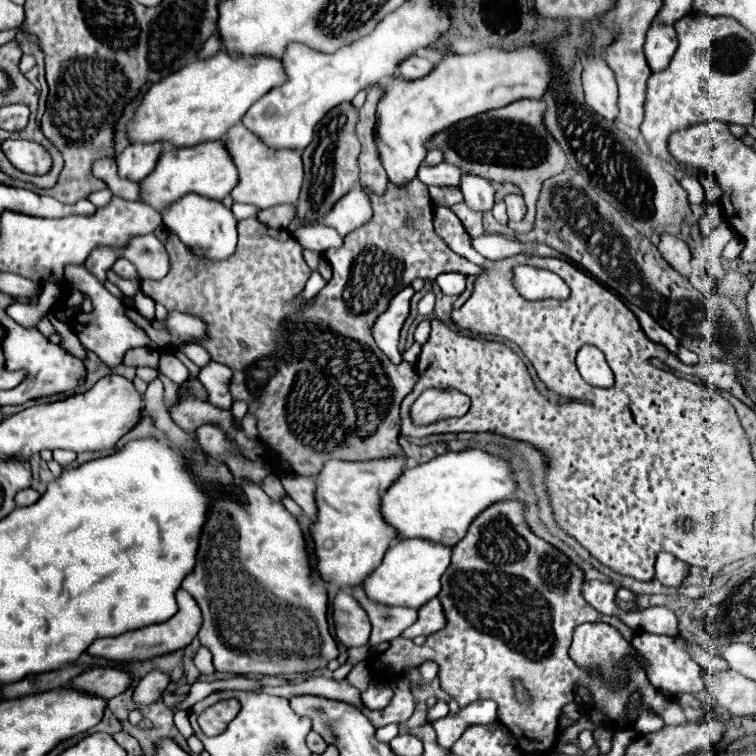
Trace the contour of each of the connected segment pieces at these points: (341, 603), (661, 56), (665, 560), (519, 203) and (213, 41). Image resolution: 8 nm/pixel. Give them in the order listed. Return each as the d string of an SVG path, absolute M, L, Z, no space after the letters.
M340 591L334 599L336 637L346 647L360 647L368 641L370 619L348 591Z
M654 21L646 33L646 43L644 43L644 55L650 69L652 71L666 69L676 47L678 47L678 39L674 27Z
M662 553L656 559L656 577L664 577L666 587L678 587L688 575L688 565L670 553Z
M520 193L516 195L506 195L504 197L504 203L508 207L508 219L510 221L522 221L524 215L526 215L526 205L524 205L524 199Z
M216 33L214 37L210 37L208 39L208 43L204 45L204 49L200 51L200 55L198 57L210 57L210 55L214 55L216 51L220 51L222 49L222 41L220 41L220 35Z

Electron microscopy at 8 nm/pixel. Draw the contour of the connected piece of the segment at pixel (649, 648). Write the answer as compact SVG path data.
M640 631L631 641L636 651L642 651L642 657L646 661L646 675L648 681L660 689L662 693L698 693L704 689L704 683L700 679L702 667L696 665L684 651L684 643L678 637L668 635L654 635Z

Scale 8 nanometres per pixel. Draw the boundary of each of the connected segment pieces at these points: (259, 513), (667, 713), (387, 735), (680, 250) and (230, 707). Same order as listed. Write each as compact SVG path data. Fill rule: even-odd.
M244 483L244 495L248 497L248 505L240 505L232 497L224 497L224 495L214 501L210 517L208 517L208 521L204 525L204 531L202 531L202 537L200 537L198 563L196 563L194 571L182 583L182 589L186 589L196 599L196 603L202 609L202 615L204 615L204 623L202 623L202 629L198 633L200 645L210 649L216 671L230 673L230 675L244 675L244 677L296 675L296 673L312 673L316 669L322 669L322 667L328 665L328 661L338 657L338 643L332 637L332 633L328 631L328 617L326 617L328 615L328 591L326 591L324 583L316 583L316 579L312 575L304 533L302 533L296 517L292 513L288 513L282 503L276 503L276 501L268 499L268 495L260 487L256 487L252 483Z
M664 695L664 701L668 703L666 709L662 711L664 723L666 723L666 725L680 725L680 723L684 723L684 721L686 721L684 709L680 709L680 705L674 703L674 699L670 699L670 695Z
M386 725L386 727L380 727L380 729L376 731L376 737L378 737L380 741L392 741L398 733L400 733L400 725Z
M664 233L658 245L658 251L680 275L690 277L690 249L682 239Z
M238 699L218 701L198 715L198 725L206 735L220 735L228 727L228 723L238 715L238 711L240 711Z

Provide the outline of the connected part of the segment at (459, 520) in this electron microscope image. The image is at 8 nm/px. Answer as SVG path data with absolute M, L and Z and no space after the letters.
M472 447L466 451L446 451L436 459L406 469L382 497L384 519L398 529L402 539L422 537L456 545L464 539L470 523L490 505L516 495L514 467L508 459Z

